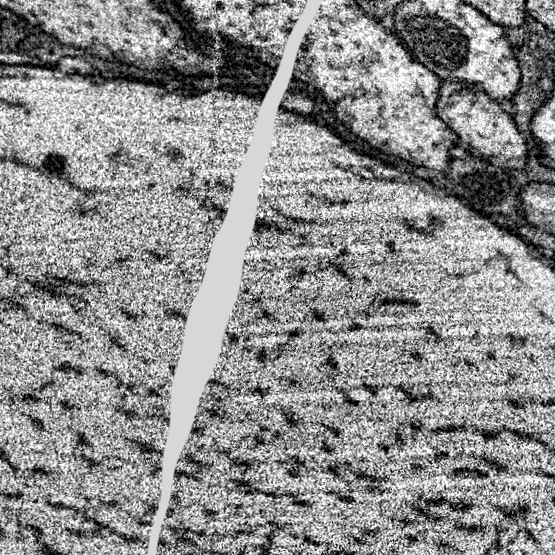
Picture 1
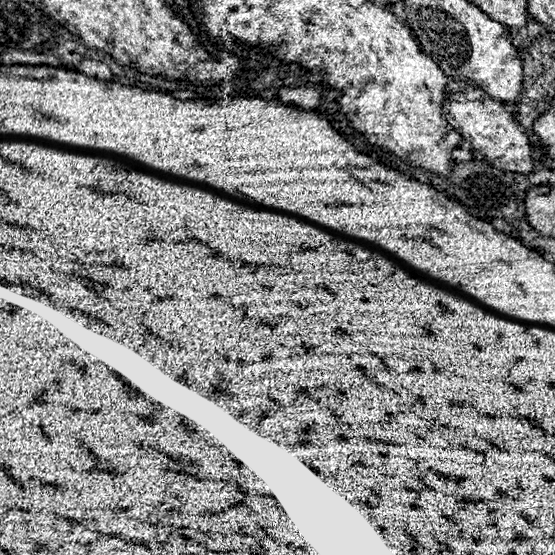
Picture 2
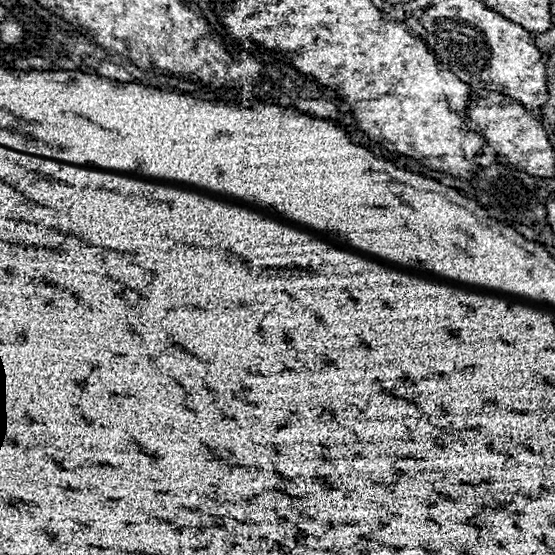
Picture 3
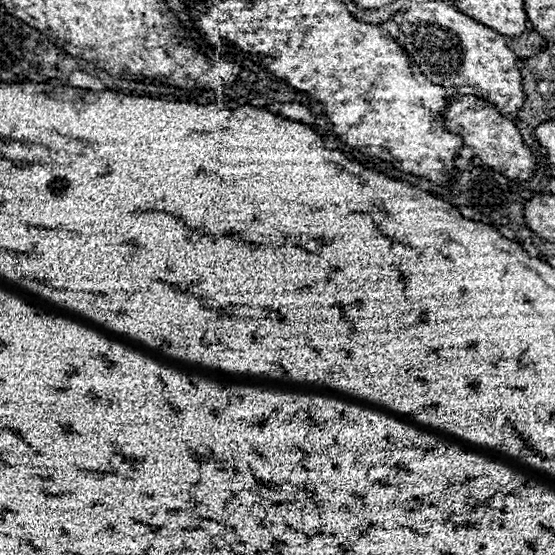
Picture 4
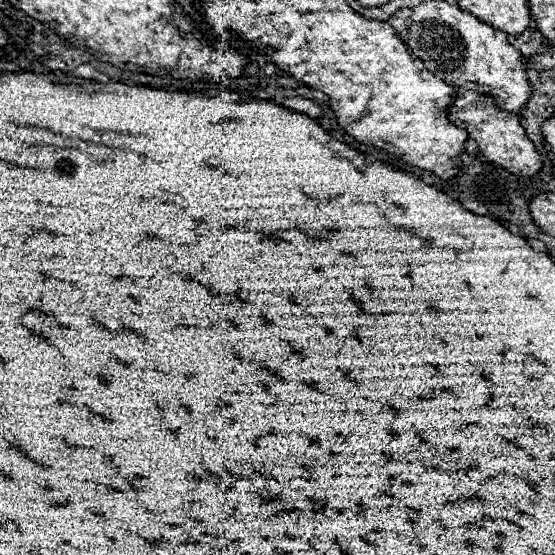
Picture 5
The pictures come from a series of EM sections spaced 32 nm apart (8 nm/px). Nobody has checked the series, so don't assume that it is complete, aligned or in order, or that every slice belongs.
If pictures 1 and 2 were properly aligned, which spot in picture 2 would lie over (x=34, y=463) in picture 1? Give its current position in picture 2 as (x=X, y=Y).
(x=34, y=473)

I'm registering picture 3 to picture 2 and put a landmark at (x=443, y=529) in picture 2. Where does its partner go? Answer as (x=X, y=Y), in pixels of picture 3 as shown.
(x=459, y=537)

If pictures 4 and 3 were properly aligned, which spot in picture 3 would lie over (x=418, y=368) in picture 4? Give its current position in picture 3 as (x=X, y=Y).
(x=458, y=327)

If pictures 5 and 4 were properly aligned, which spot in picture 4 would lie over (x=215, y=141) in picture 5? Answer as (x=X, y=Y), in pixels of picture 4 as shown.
(x=212, y=148)

